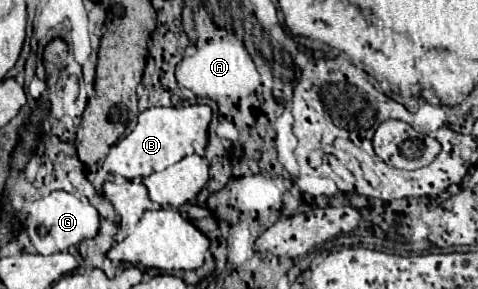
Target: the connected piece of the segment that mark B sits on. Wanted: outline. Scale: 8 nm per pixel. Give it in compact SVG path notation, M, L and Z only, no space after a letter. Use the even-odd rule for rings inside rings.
M204 104L148 108L138 114L136 128L110 148L106 156L106 166L112 174L120 174L124 178L146 178L152 172L160 172L176 164L182 156L194 154L194 144L206 146L210 118L212 110Z

